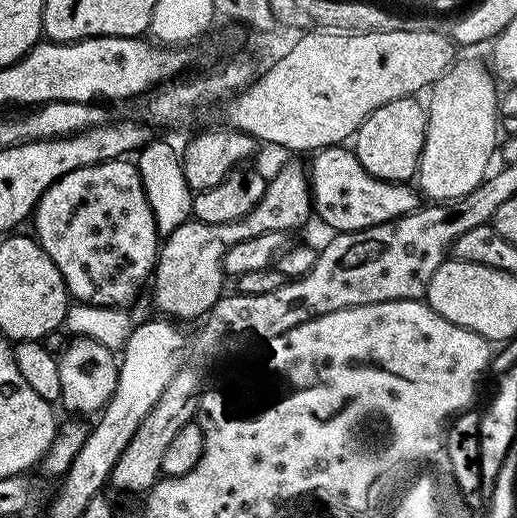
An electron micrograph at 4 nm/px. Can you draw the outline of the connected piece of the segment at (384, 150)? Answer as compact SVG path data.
M419 98L390 101L382 105L382 109L374 109L374 113L370 113L366 121L362 121L354 136L354 150L358 161L362 161L362 169L382 181L391 183L415 180L420 170L427 128L428 113Z

